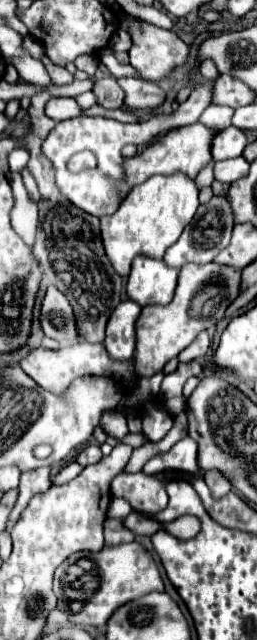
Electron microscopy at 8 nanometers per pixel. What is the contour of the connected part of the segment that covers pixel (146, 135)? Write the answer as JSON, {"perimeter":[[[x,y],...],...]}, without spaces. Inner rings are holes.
{"perimeter":[[[203,81],[199,87],[195,87],[189,95],[189,99],[185,103],[179,105],[179,109],[171,115],[157,115],[151,117],[145,123],[119,123],[115,119],[107,119],[107,117],[73,117],[73,119],[65,119],[59,121],[51,133],[47,135],[47,139],[43,141],[43,153],[53,161],[55,169],[57,169],[57,187],[61,191],[61,195],[71,201],[75,207],[83,209],[89,215],[95,217],[105,217],[111,215],[119,203],[121,197],[115,189],[115,185],[121,181],[123,177],[123,169],[121,169],[121,149],[127,143],[133,143],[137,147],[145,147],[149,145],[157,135],[167,133],[173,127],[181,127],[181,125],[191,125],[199,119],[199,115],[205,111],[205,107],[211,103],[211,95],[213,95],[213,85]],[[79,151],[91,151],[99,165],[97,169],[85,169],[81,173],[69,173],[67,169],[67,161],[79,153]]]}

